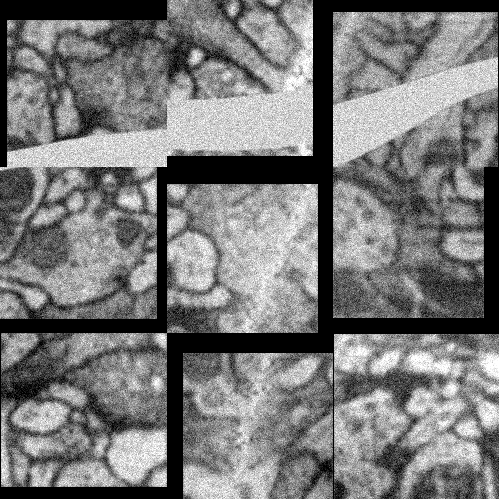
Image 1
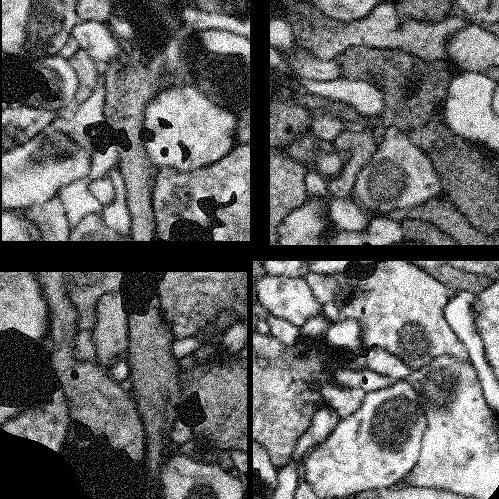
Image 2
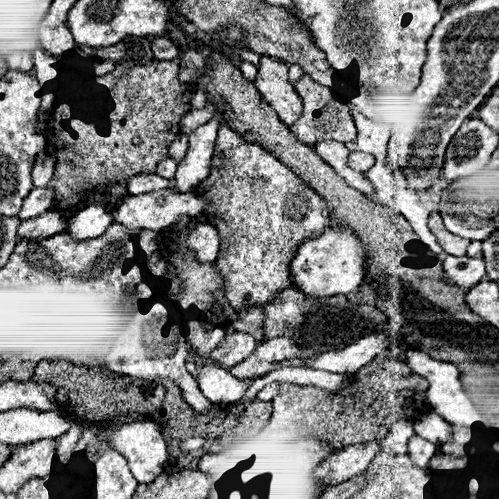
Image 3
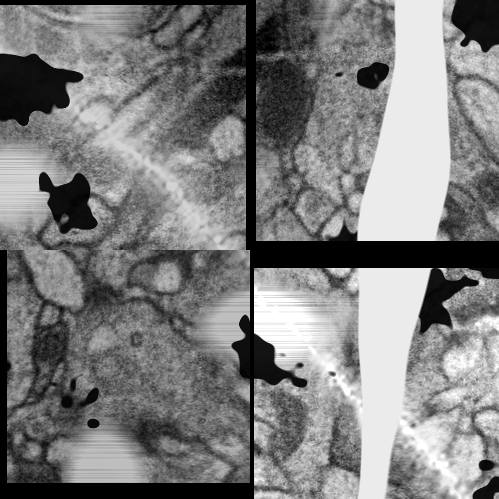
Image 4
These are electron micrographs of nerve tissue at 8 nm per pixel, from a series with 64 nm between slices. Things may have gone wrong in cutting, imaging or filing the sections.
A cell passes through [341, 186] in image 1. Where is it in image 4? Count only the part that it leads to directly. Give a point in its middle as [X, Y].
[229, 136]

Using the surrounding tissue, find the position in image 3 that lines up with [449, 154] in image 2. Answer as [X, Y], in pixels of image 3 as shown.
[126, 397]

